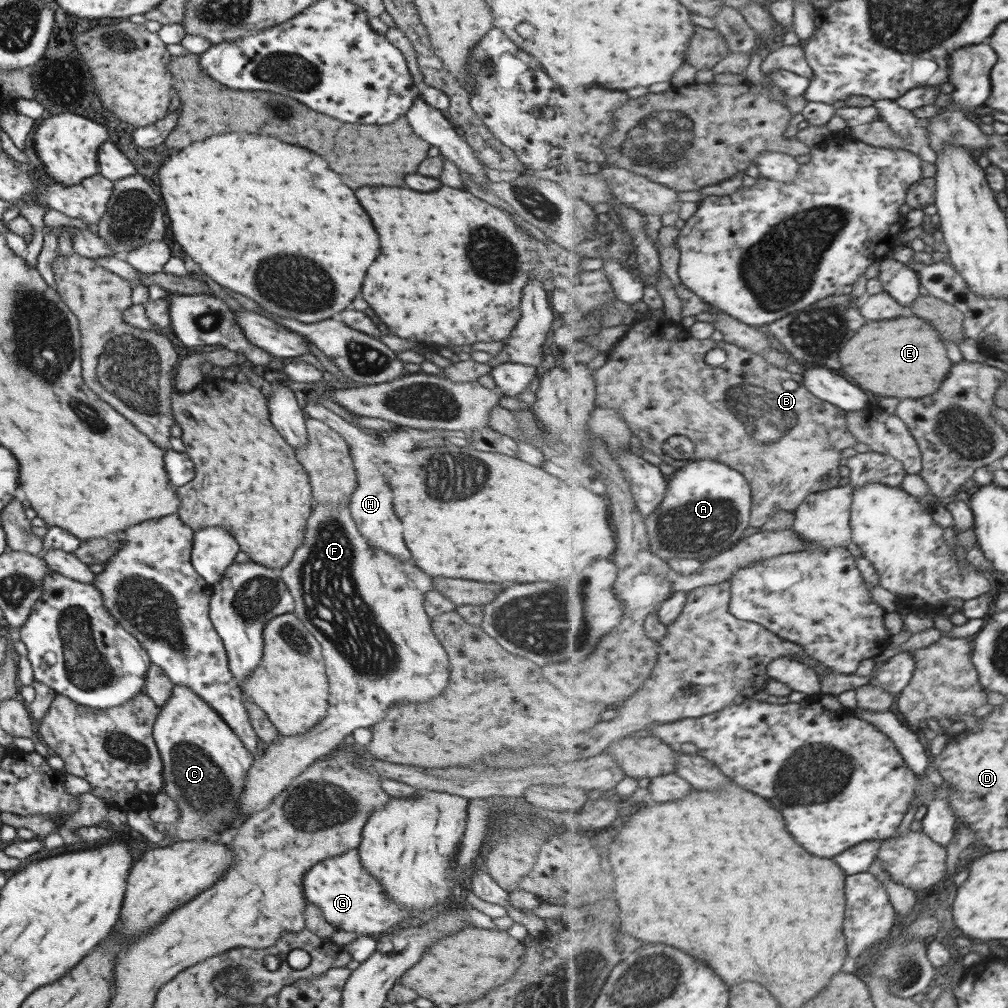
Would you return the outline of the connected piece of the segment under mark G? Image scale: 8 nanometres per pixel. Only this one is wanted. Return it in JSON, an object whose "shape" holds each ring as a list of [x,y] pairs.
{"shape":[[[349,849],[347,854],[327,858],[311,866],[303,876],[302,887],[306,904],[317,905],[323,918],[337,931],[382,935],[387,928],[397,926],[397,922],[406,918],[405,910],[399,910],[399,906],[395,906],[388,894],[383,892],[384,886],[361,868],[357,849]]]}

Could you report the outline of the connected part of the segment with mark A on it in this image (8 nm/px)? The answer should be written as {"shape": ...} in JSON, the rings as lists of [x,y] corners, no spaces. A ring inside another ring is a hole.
{"shape":[[[690,460],[683,463],[683,468],[668,476],[669,486],[661,508],[649,516],[645,516],[645,524],[649,532],[650,551],[661,559],[695,558],[705,562],[709,556],[717,556],[731,550],[749,528],[751,508],[754,508],[754,495],[751,494],[750,482],[727,463],[714,460]]]}

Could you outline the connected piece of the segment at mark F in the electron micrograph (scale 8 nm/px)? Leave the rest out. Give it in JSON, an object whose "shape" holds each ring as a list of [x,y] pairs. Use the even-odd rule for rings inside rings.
{"shape":[[[312,506],[301,546],[293,552],[291,560],[279,569],[280,577],[294,600],[292,613],[321,644],[328,682],[327,708],[322,720],[307,734],[298,737],[279,735],[279,738],[268,744],[261,756],[255,755],[255,760],[247,769],[245,788],[238,801],[238,812],[242,818],[248,819],[269,806],[300,772],[311,767],[313,762],[333,754],[345,744],[345,738],[349,738],[356,728],[368,729],[381,721],[391,705],[397,705],[401,700],[425,702],[446,688],[450,666],[447,664],[446,652],[431,630],[430,618],[423,604],[424,594],[432,590],[431,580],[409,562],[391,558],[391,554],[383,554],[381,550],[373,552],[365,538],[359,536],[351,519],[348,506]]]}

